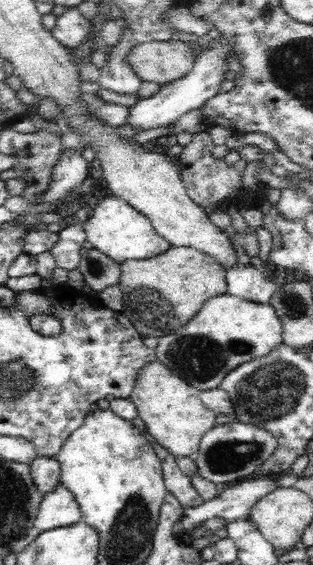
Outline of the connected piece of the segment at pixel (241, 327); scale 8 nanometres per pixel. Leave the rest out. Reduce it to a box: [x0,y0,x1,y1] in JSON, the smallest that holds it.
[155,293,282,389]

